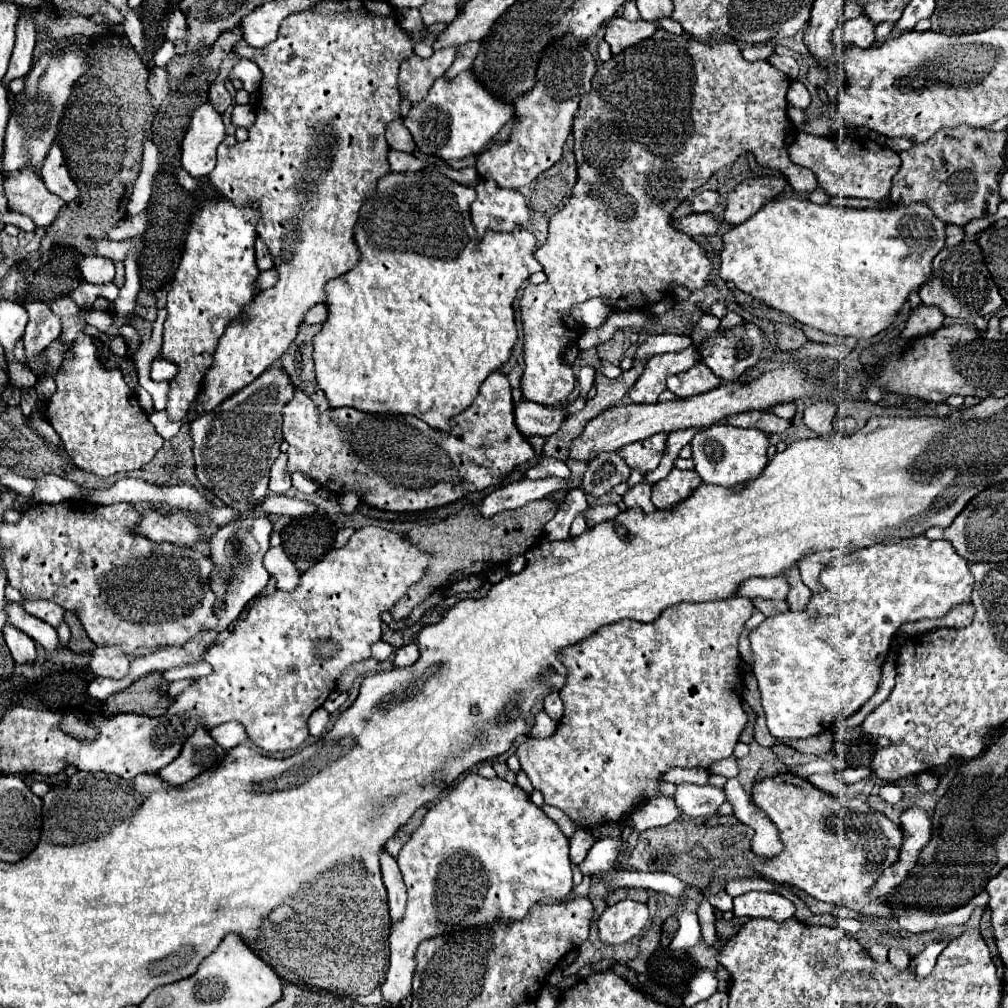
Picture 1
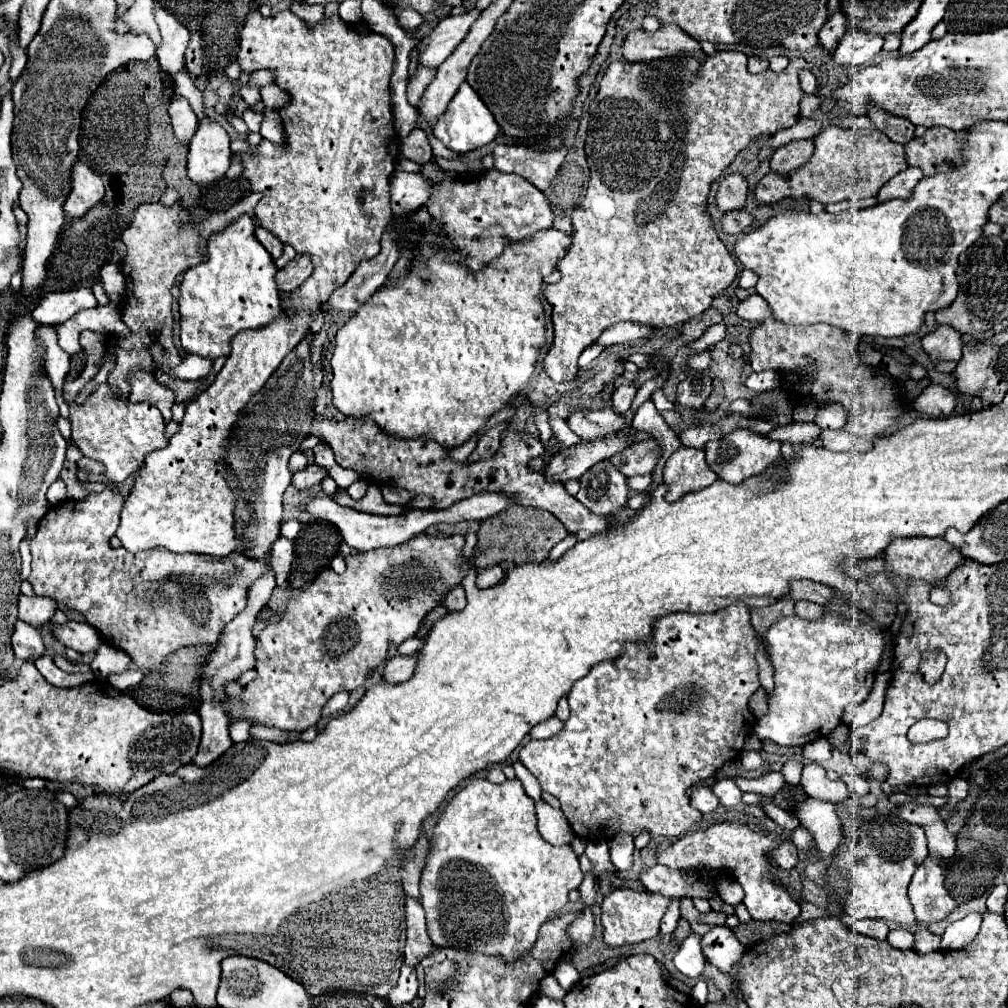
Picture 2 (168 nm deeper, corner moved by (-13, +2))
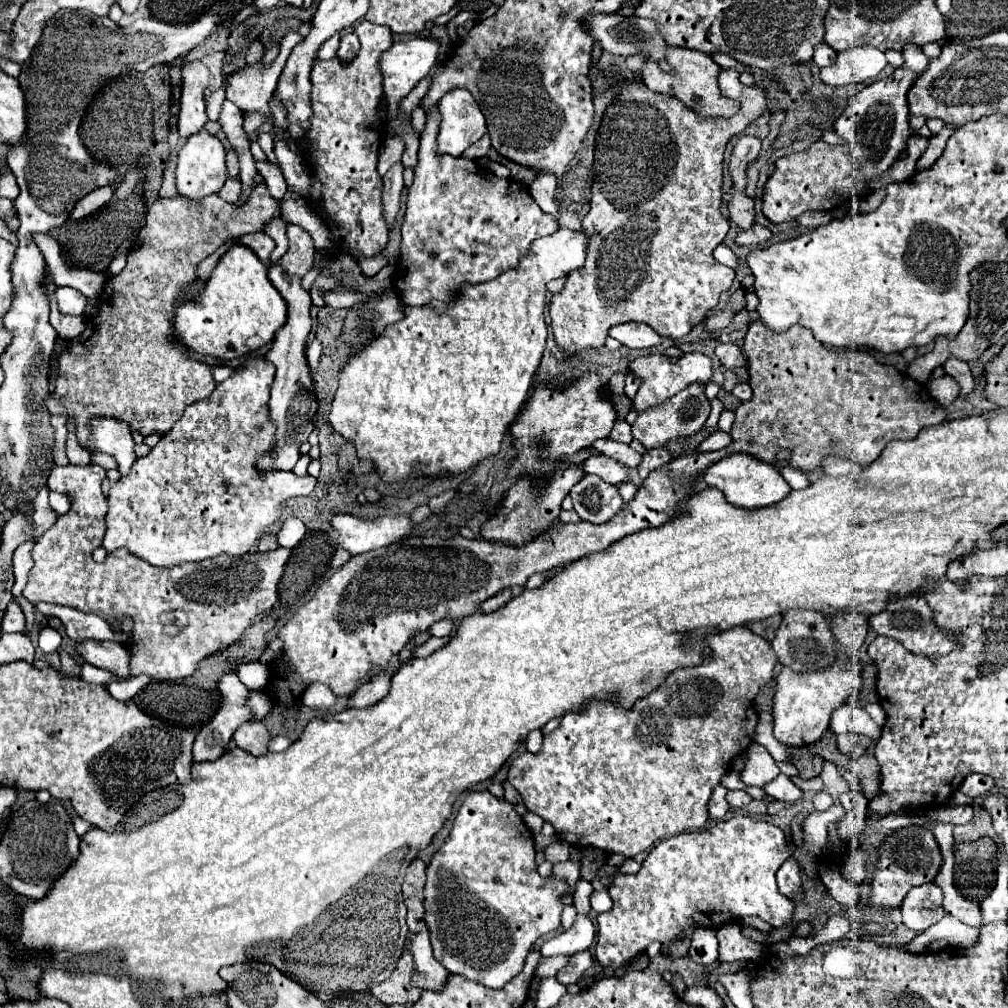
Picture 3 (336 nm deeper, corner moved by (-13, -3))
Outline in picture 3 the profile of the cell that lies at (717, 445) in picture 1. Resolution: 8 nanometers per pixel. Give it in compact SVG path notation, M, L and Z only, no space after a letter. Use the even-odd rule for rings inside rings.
M740 453L738 455L726 455L726 459L712 463L706 469L706 475L702 475L702 479L706 485L720 489L732 505L738 505L744 509L758 509L758 507L774 505L774 503L782 501L792 491L790 485L780 475L776 465L754 459L752 455L740 455Z

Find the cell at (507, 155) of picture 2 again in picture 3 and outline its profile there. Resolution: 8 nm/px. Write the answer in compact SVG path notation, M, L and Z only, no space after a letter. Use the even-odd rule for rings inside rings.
M540 171L536 175L536 179L530 183L530 195L540 205L540 209L558 219L560 211L554 203L554 189L556 189L556 177L552 173L546 173L546 171Z

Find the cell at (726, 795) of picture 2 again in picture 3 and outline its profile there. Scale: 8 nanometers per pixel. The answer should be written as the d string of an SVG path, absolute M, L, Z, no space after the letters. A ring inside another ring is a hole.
M728 791L726 799L732 809L742 809L744 805L748 805L752 801L752 797L746 791Z

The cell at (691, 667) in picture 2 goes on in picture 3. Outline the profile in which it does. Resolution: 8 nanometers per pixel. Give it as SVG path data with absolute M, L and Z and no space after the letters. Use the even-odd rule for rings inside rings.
M732 627L728 631L720 631L720 633L708 633L704 637L704 645L710 647L708 657L704 657L704 661L698 665L698 673L688 673L688 671L672 671L666 681L662 681L662 685L658 687L658 693L650 693L642 699L638 699L632 709L620 709L620 703L614 701L606 701L606 699L594 699L588 701L586 707L582 707L580 711L568 711L562 717L562 723L556 731L552 731L550 735L544 735L544 743L542 743L542 751L538 753L530 753L524 751L520 757L516 757L510 765L508 771L508 781L520 791L520 795L524 797L526 809L540 815L544 821L552 823L556 833L562 835L560 839L570 843L572 847L596 847L608 853L622 853L626 857L636 857L642 851L652 849L658 841L666 839L666 837L674 837L678 833L684 831L696 831L702 829L708 821L708 809L706 803L714 791L714 787L720 783L722 775L728 771L732 757L744 753L750 743L752 743L752 731L756 729L756 711L752 715L752 701L756 697L756 693L760 691L762 685L766 685L772 679L772 669L776 665L776 655L772 651L772 645L758 637L756 633L752 633L748 627Z

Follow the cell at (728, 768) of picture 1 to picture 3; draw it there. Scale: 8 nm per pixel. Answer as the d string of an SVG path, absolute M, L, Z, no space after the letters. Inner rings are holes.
M752 743L750 745L750 757L746 761L746 767L744 771L740 773L740 779L746 783L746 785L756 785L756 787L762 787L764 783L772 781L780 769L776 767L774 759L770 757L770 753L758 745L758 743Z

